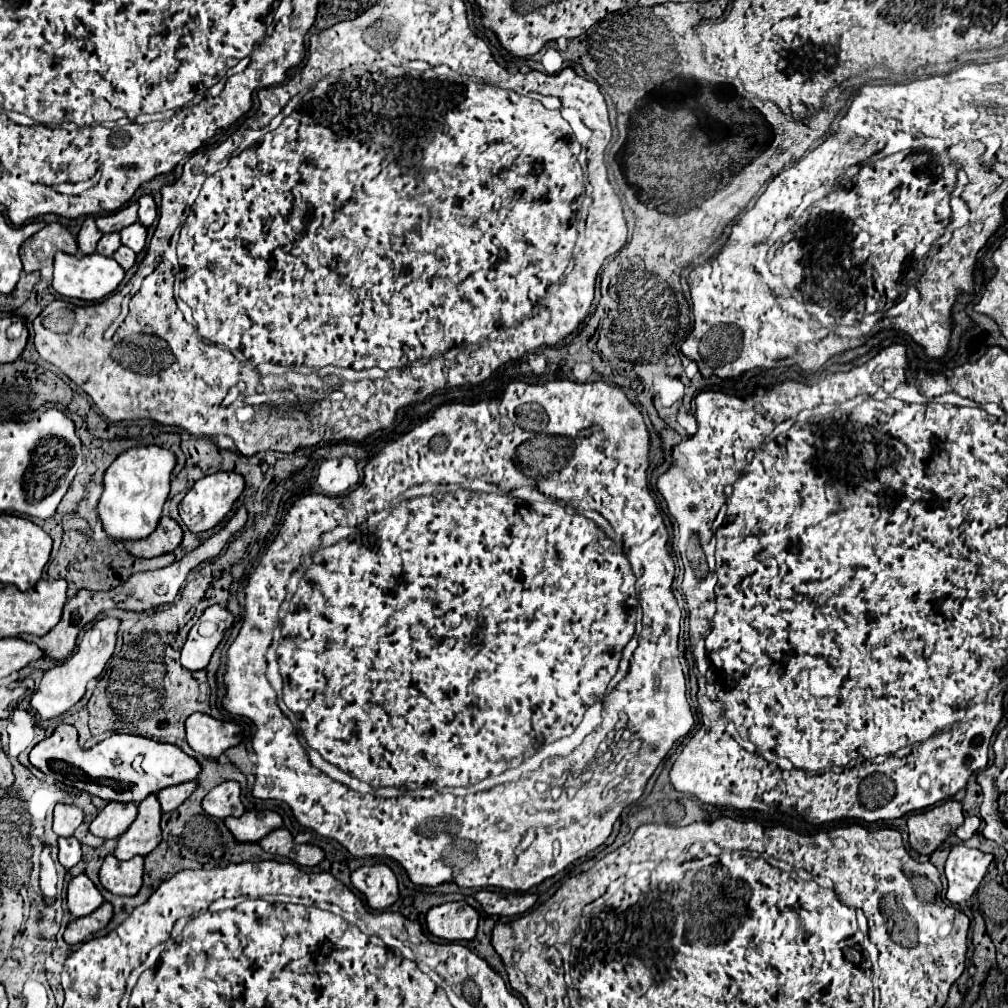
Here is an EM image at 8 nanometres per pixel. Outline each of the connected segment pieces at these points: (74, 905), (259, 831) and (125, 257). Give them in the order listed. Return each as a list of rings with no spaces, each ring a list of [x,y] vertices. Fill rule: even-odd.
[[[81,873],[69,881],[67,907],[75,919],[93,913],[101,903],[103,903],[103,897],[101,897],[99,889],[91,883],[91,879],[85,873]]]
[[[245,811],[241,817],[227,817],[223,821],[233,837],[241,843],[255,843],[273,829],[283,825],[275,811]]]
[[[121,247],[121,249],[117,249],[117,253],[115,253],[113,257],[117,259],[117,263],[119,263],[125,271],[129,271],[129,269],[135,265],[135,259],[137,259],[137,255],[135,255],[129,247]]]

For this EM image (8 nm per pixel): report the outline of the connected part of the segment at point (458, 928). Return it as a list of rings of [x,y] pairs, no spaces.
[[[465,901],[433,907],[425,915],[427,931],[445,941],[471,941],[477,933],[479,915]]]

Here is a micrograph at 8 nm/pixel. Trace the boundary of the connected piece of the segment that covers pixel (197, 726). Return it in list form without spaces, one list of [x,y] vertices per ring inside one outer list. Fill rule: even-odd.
[[[193,713],[185,721],[185,741],[195,753],[217,759],[229,747],[235,747],[243,739],[243,729],[231,721],[217,721],[205,713]]]

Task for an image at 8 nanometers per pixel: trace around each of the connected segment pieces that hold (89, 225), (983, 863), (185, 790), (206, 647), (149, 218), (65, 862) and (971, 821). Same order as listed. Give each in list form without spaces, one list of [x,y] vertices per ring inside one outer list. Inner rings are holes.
[[[87,217],[85,223],[83,223],[83,227],[81,227],[81,231],[79,231],[79,235],[77,235],[79,251],[83,255],[95,253],[95,247],[99,243],[99,239],[101,239],[101,231],[95,229],[95,219],[93,217]]]
[[[955,845],[945,863],[947,899],[951,903],[965,903],[979,887],[987,873],[993,855],[965,845]]]
[[[189,781],[183,785],[175,785],[175,787],[165,787],[163,791],[157,793],[157,801],[161,805],[163,813],[169,813],[173,809],[177,809],[193,791],[195,791],[197,781]]]
[[[221,605],[209,607],[191,627],[189,637],[181,649],[183,669],[189,671],[205,669],[213,651],[221,643],[225,629],[229,629],[231,625],[233,625],[233,615],[225,607]]]
[[[141,195],[137,199],[137,203],[139,203],[139,223],[143,227],[151,227],[155,217],[157,217],[157,207],[155,207],[153,197],[151,195]]]
[[[59,837],[57,847],[59,847],[59,863],[65,869],[71,869],[81,861],[81,843],[75,837]]]
[[[971,815],[971,817],[965,817],[963,825],[959,825],[959,827],[957,827],[955,835],[957,835],[961,841],[965,841],[965,839],[971,839],[971,837],[977,833],[979,825],[981,825],[979,817],[973,817],[973,815]]]

